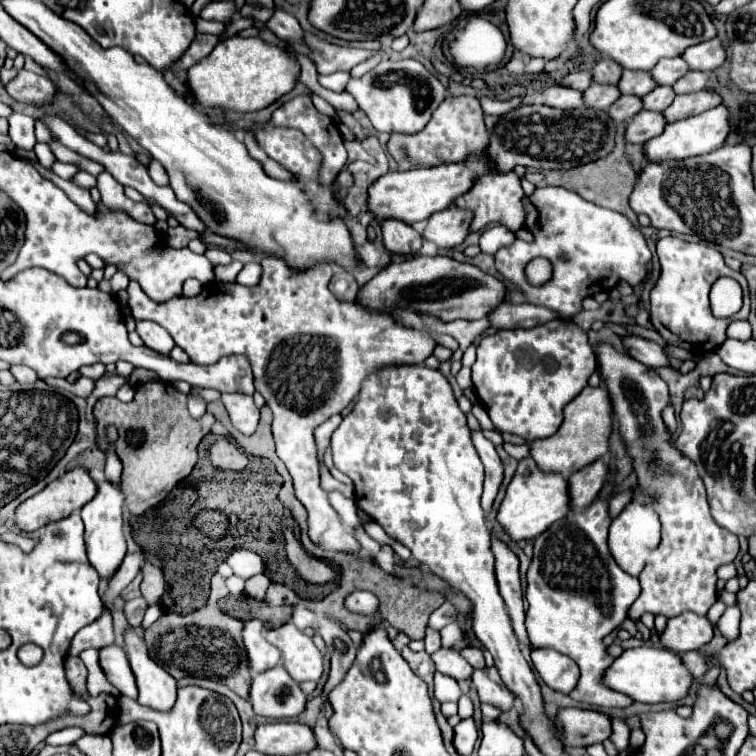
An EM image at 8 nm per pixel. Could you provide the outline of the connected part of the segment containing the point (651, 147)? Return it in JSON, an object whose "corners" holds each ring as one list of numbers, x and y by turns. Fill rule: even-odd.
{"corners":[[718,105,716,109,704,111,696,117,688,117,688,119,680,119,674,121,670,125,664,127,664,131,652,139,648,139,648,143,644,143,644,157,648,157,648,161,652,163,662,163,662,161,676,161,676,159,688,159,694,155,704,155,714,151,716,147,720,147,724,143,728,135,728,111,724,105]]}

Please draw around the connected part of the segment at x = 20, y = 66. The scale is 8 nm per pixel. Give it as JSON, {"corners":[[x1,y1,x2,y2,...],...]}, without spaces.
{"corners":[[19,53,14,60,14,67,18,71,18,77,12,79,6,85,6,91,24,103,38,103,44,105,52,101,54,97,54,85,46,77,40,77,36,73,24,71,24,55]]}

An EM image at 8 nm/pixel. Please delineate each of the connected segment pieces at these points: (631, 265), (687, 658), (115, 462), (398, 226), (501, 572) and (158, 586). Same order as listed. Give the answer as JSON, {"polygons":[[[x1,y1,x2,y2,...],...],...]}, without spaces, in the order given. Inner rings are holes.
{"polygons":[[[536,187,532,195,526,195,522,199,522,203,526,229,528,215,534,215,536,211,536,225,530,229,534,241,526,243,522,239,516,239,512,245,500,249,494,259,498,273,506,281,516,285,528,303,548,307,562,319,570,321,584,309,582,301,586,297,608,293,620,281,626,281,634,287,646,279,652,255,644,241,644,235,630,223,626,215,594,205,564,187],[534,257,546,257,554,267,552,279,544,287,530,287,524,281,524,267]],[[698,651,684,653,684,655,680,655,680,657,682,657,682,663,688,665,688,669,692,671,692,675,694,675,696,679,700,679,700,677,706,673,706,661,700,657]],[[108,447,104,449,104,455,106,456,106,464,104,469,105,479,114,481,116,486,121,489,121,473,122,465,120,465,120,459,118,455,114,455,114,447]],[[388,219,382,223,384,247,394,257,414,257,422,249,422,235,402,221]],[[492,541,492,551,496,555,496,579,498,579,498,587,500,587,500,595,508,607,508,615,512,619,512,627,514,627,514,633,520,641,522,647,532,647,528,645,528,633,526,633,526,627,524,627,524,605,522,605,522,587,520,587,520,575,518,575,518,557,500,541]],[[144,565,142,567,142,575,144,575,144,581,140,585,140,591,142,595,160,595,164,593,164,577,162,577,162,569,154,567,154,565]]]}

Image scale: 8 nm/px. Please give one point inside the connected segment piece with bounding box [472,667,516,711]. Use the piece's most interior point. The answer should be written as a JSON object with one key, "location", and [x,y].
{"location":[491,689]}

